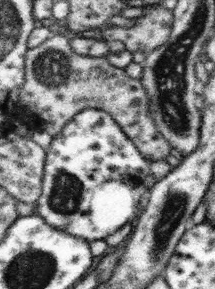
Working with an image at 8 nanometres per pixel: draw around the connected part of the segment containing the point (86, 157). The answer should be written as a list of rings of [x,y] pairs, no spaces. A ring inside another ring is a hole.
[[[88,108],[77,113],[65,123],[62,131],[53,136],[48,149],[50,161],[45,161],[46,193],[41,193],[36,203],[36,214],[54,228],[86,241],[104,240],[118,228],[135,222],[141,212],[140,197],[157,182],[150,169],[151,161],[142,156],[134,142],[105,110]]]

